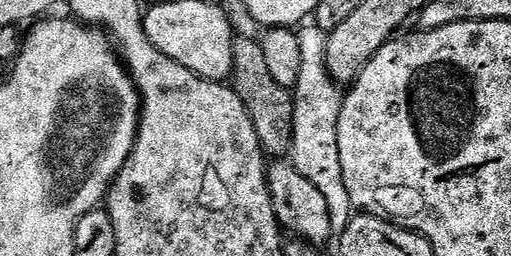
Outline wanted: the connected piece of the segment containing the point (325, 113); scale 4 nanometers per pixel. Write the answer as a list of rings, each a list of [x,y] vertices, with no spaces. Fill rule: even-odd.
[[[316,24],[305,27],[298,31],[300,68],[293,89],[293,140],[289,158],[293,160],[294,171],[307,178],[327,198],[333,224],[345,229],[352,220],[353,207],[346,183],[343,182],[342,162],[339,159],[338,124],[344,95],[338,84],[330,78],[326,68],[328,33]]]

